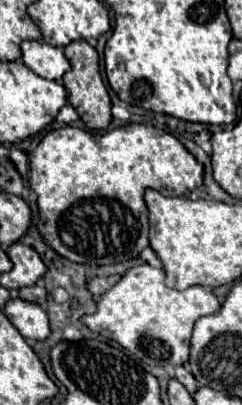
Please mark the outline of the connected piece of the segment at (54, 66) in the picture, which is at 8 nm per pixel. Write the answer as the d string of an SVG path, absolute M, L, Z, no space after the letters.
M26 40L22 44L22 60L32 72L48 80L60 80L70 70L64 50L50 46L44 40Z

